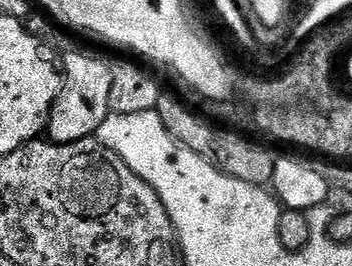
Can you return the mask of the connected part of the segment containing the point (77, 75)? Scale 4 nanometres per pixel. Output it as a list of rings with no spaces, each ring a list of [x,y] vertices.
[[[69,51],[63,55],[63,82],[57,100],[49,114],[47,135],[54,143],[70,143],[96,136],[105,118],[111,114],[108,93],[111,85],[110,64],[84,55],[81,51]]]

